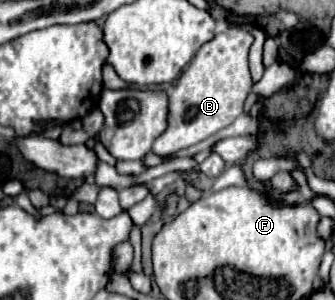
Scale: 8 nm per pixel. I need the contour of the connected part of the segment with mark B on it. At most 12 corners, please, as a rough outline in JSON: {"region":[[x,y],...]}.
{"region":[[231,27],[197,51],[169,93],[153,153],[231,125],[253,85],[253,35]]}

